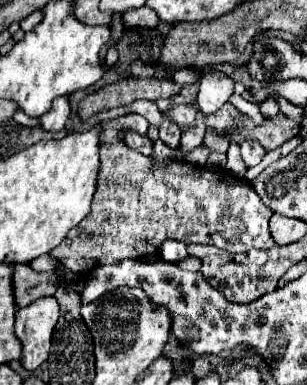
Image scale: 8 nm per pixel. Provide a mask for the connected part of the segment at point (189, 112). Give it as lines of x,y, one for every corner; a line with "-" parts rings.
178,105
178,107
170,109
166,115
170,115
172,121
176,121
178,125
186,125
186,127
190,127
190,123
194,123
196,109
194,109
192,105

